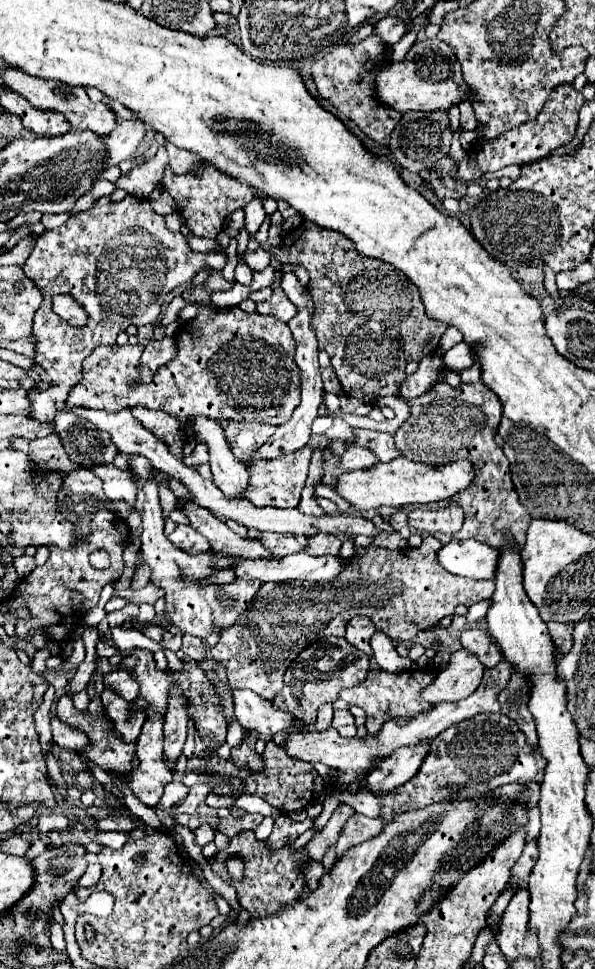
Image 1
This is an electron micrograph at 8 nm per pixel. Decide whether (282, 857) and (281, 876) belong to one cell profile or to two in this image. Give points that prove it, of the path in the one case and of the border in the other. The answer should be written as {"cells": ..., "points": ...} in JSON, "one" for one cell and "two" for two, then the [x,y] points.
{"cells":"one","points":[[287,869]]}

